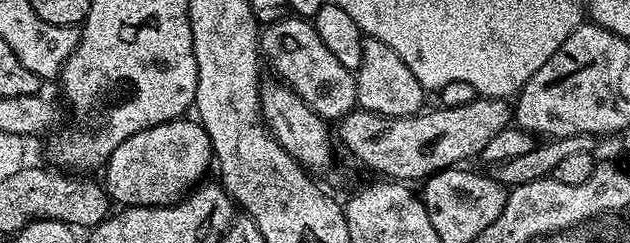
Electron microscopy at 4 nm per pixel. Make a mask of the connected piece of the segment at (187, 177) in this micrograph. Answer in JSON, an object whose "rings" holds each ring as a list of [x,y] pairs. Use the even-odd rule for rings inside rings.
{"rings":[[[193,118],[165,120],[131,134],[110,154],[103,165],[103,187],[110,201],[127,208],[144,204],[175,204],[194,186],[206,179],[205,171],[213,160],[209,135]],[[190,119],[190,120],[189,120]],[[205,176],[205,177],[204,177]]]}

